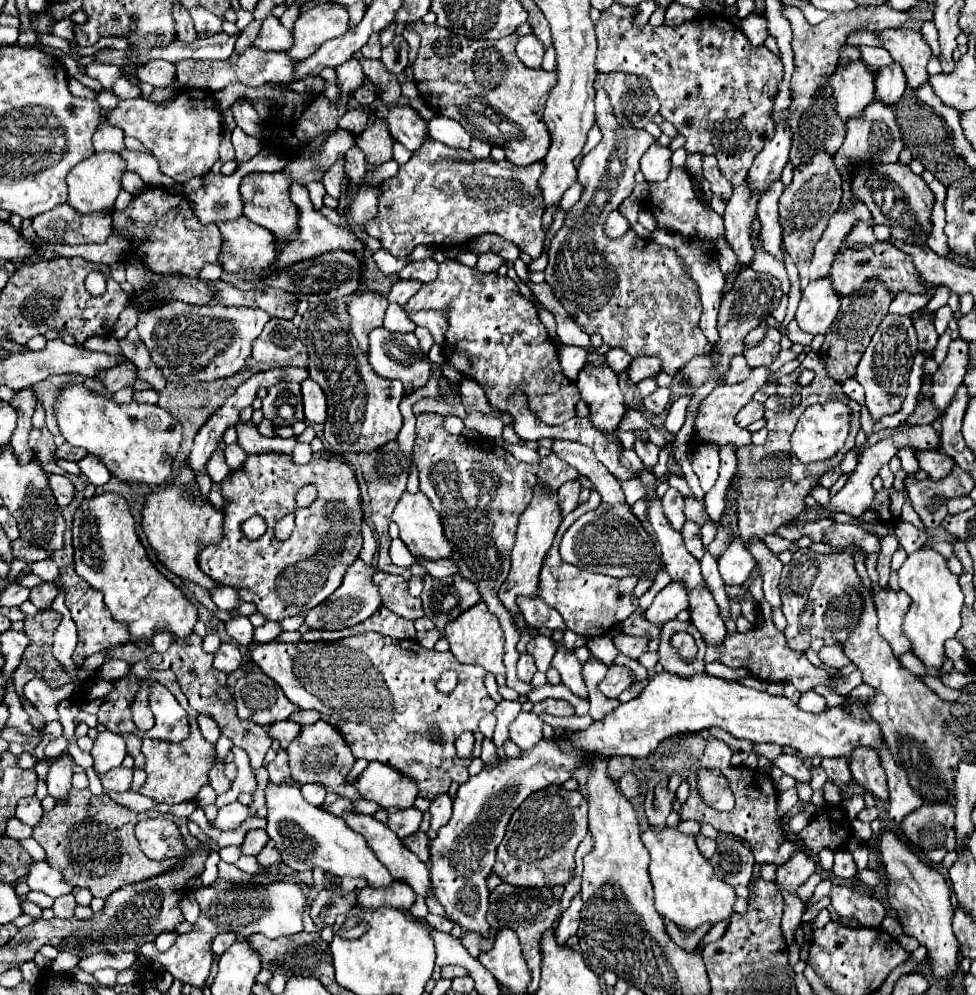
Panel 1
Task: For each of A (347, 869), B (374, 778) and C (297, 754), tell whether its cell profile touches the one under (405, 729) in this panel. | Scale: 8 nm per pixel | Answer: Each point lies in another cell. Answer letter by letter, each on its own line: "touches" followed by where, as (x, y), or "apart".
A: apart
B: touches (399, 773)
C: touches (341, 735)

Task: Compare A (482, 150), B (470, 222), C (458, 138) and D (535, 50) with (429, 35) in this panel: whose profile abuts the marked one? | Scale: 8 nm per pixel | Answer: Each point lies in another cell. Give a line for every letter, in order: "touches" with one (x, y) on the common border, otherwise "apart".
A: touches (482, 140)
B: touches (522, 165)
C: touches (456, 121)
D: touches (520, 58)

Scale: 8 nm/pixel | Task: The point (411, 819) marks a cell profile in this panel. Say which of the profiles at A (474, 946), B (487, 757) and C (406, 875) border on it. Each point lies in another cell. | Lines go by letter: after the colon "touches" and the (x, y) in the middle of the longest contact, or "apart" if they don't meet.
A: apart
B: apart
C: touches (394, 832)

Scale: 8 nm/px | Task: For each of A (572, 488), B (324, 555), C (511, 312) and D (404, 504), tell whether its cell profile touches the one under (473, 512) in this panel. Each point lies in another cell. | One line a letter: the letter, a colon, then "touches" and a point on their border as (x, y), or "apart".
A: touches (566, 481)
B: apart
C: apart
D: touches (441, 521)

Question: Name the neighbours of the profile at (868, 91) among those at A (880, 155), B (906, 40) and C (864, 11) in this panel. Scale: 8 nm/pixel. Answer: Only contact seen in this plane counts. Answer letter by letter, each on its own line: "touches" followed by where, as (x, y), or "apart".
A: touches (862, 110)
B: apart
C: touches (833, 96)

